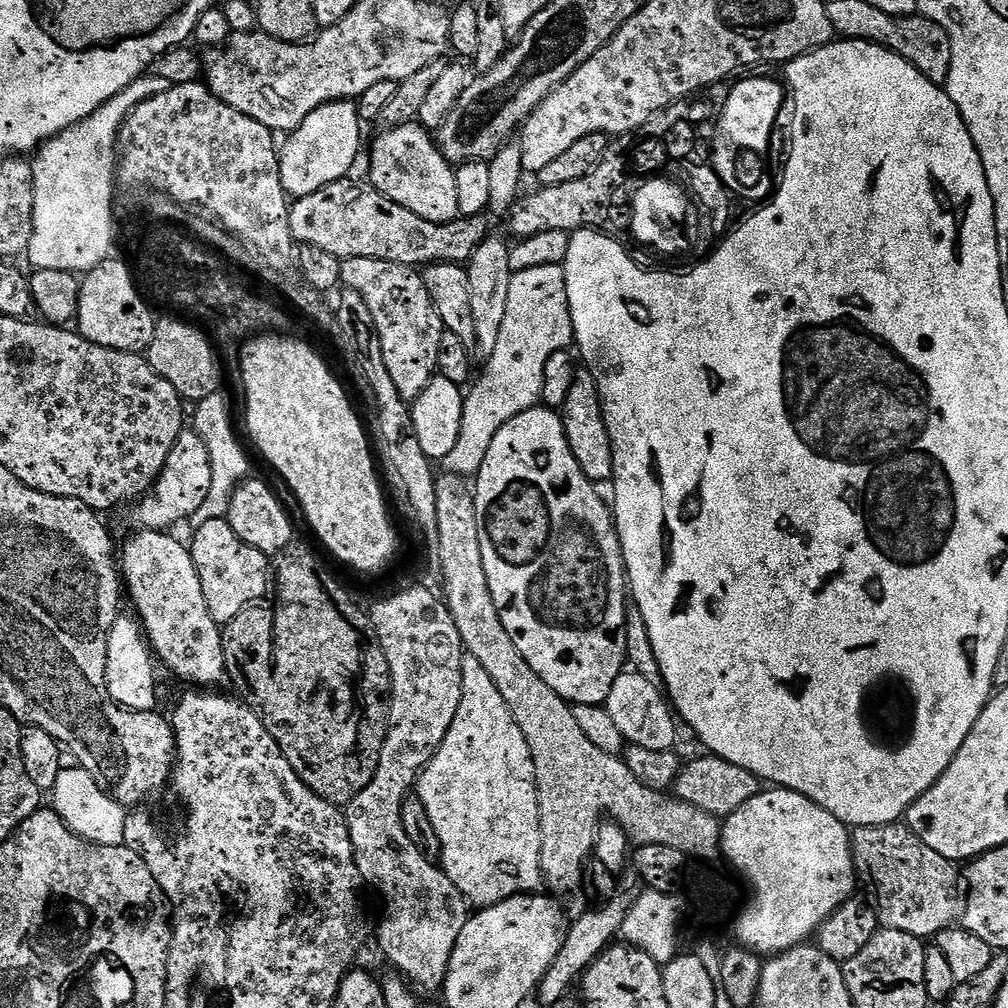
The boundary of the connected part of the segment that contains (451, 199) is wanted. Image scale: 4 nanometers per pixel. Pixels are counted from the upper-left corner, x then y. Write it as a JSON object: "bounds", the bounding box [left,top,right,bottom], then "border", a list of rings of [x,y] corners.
{"bounds":[368,122,460,224],"border":[[[419,122],[408,124],[393,124],[383,129],[385,132],[372,144],[372,161],[368,164],[370,183],[379,192],[386,194],[398,206],[406,206],[406,210],[414,210],[418,218],[426,218],[430,222],[445,224],[460,216],[458,210],[458,189],[454,178],[456,168],[449,164],[447,158],[440,152],[440,145],[436,143],[433,133]]]}

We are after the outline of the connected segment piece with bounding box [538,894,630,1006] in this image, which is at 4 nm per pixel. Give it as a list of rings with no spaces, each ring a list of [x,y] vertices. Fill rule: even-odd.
[[[616,894],[607,902],[601,904],[604,905],[589,920],[580,920],[577,924],[573,923],[571,925],[568,937],[564,940],[564,945],[560,947],[558,958],[554,960],[550,966],[548,975],[540,983],[538,997],[540,996],[540,1000],[544,1003],[544,1006],[550,1006],[554,1002],[565,999],[571,993],[568,991],[571,990],[572,983],[575,980],[577,983],[583,977],[584,971],[620,936],[623,920],[626,918],[630,907],[629,901],[624,901],[620,897],[620,894]]]

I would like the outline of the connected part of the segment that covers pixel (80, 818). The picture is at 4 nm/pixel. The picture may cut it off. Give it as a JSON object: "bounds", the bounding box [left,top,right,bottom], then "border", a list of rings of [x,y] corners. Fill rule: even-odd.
{"bounds":[50,766,126,846],"border":[[[79,766],[61,767],[58,782],[54,782],[50,793],[51,807],[62,818],[62,822],[71,832],[77,832],[82,839],[91,844],[118,846],[124,843],[126,818],[125,805],[117,802],[86,769]]]}

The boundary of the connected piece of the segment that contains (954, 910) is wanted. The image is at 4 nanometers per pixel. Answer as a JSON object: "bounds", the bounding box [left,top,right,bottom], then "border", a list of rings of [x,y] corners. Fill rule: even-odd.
{"bounds":[850,823,962,938],"border":[[[907,823],[883,824],[852,828],[850,832],[852,860],[856,863],[856,874],[861,881],[872,884],[876,896],[880,899],[879,911],[887,927],[897,928],[911,936],[935,938],[939,932],[953,927],[962,916],[962,876],[957,865],[951,860],[942,858],[938,850],[930,850],[918,834],[914,834]]]}

